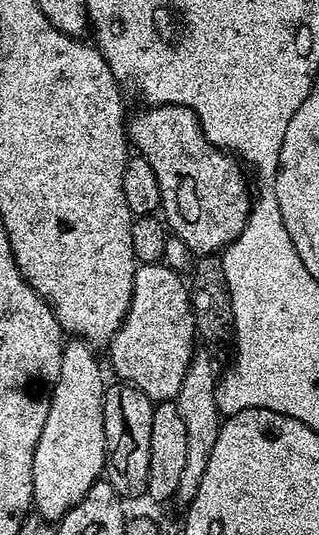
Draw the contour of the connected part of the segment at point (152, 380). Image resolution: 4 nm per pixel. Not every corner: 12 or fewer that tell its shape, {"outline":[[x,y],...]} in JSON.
{"outline":[[137,264],[107,346],[117,378],[173,400],[197,341],[185,278]]}

